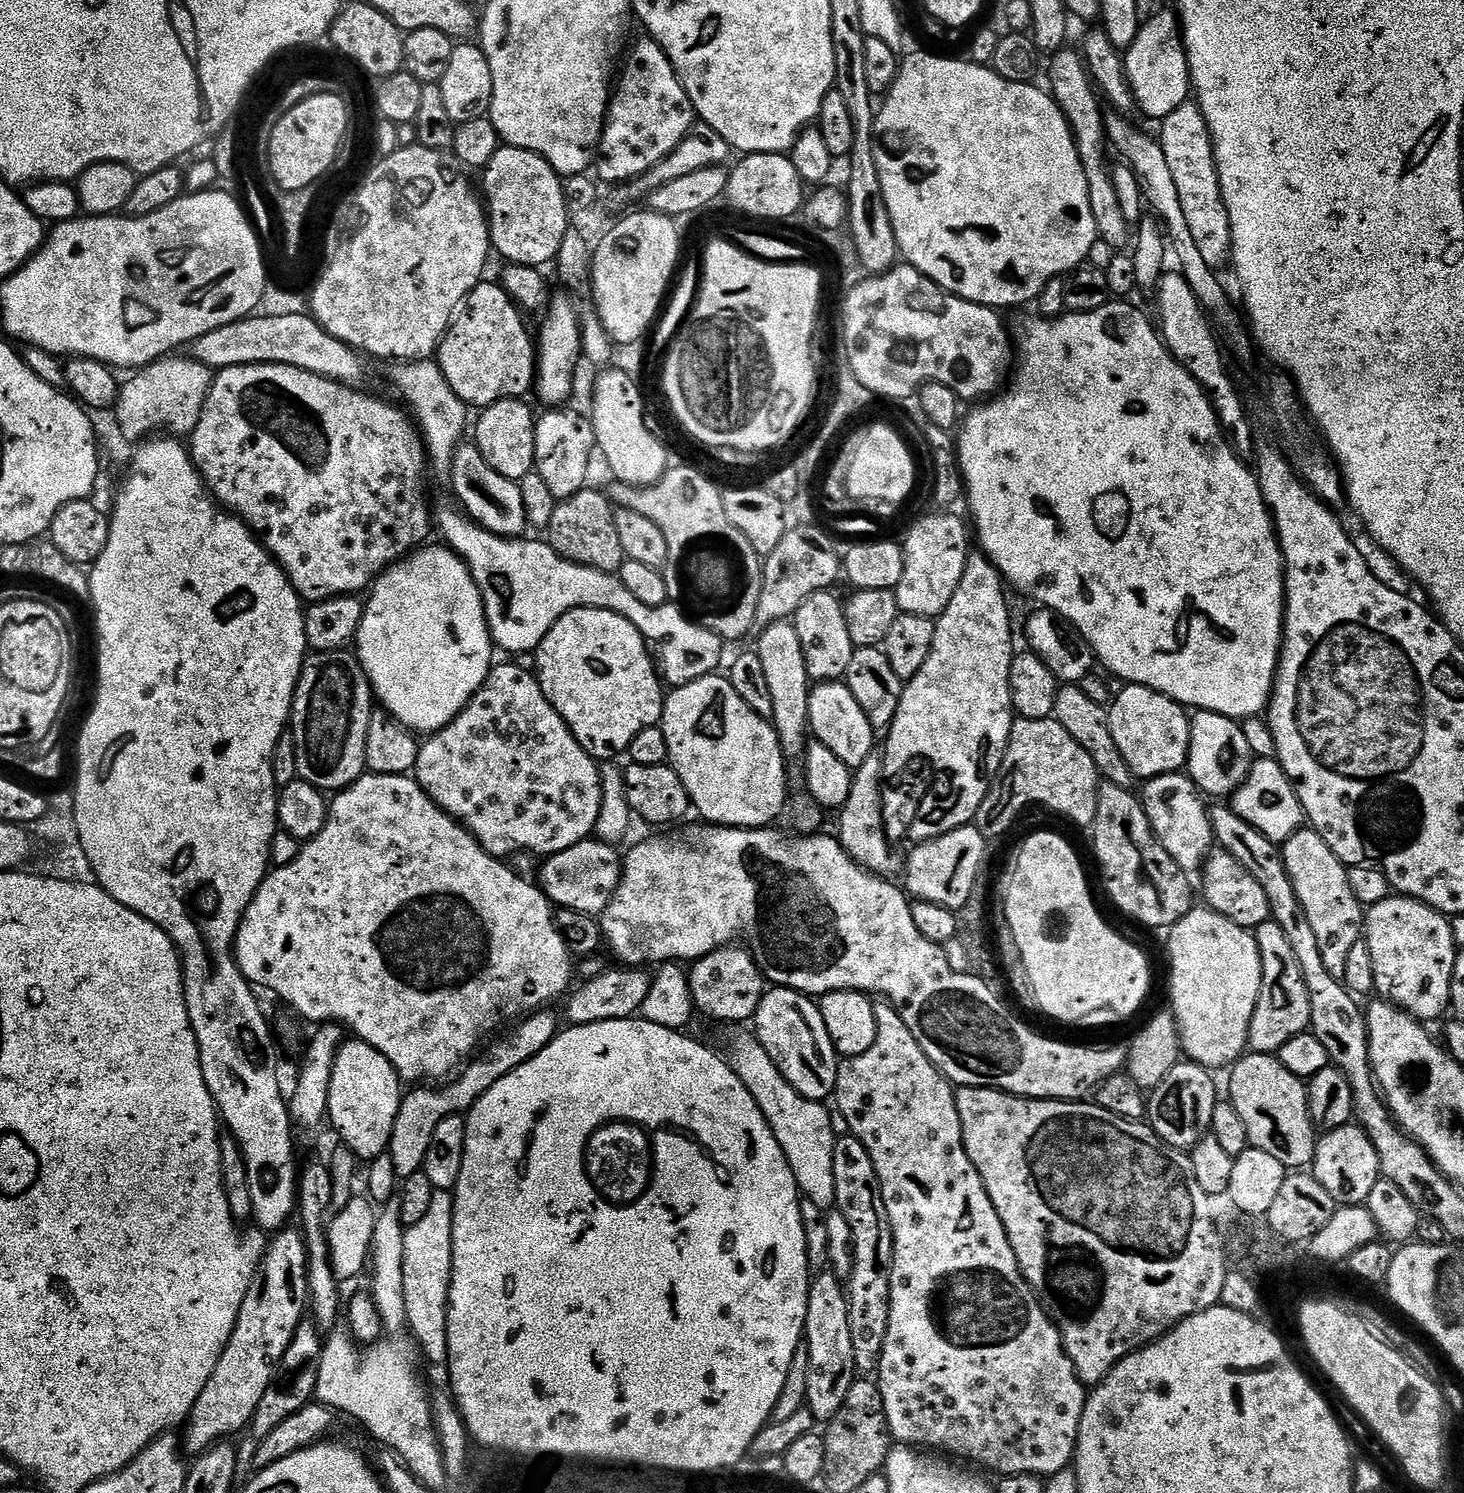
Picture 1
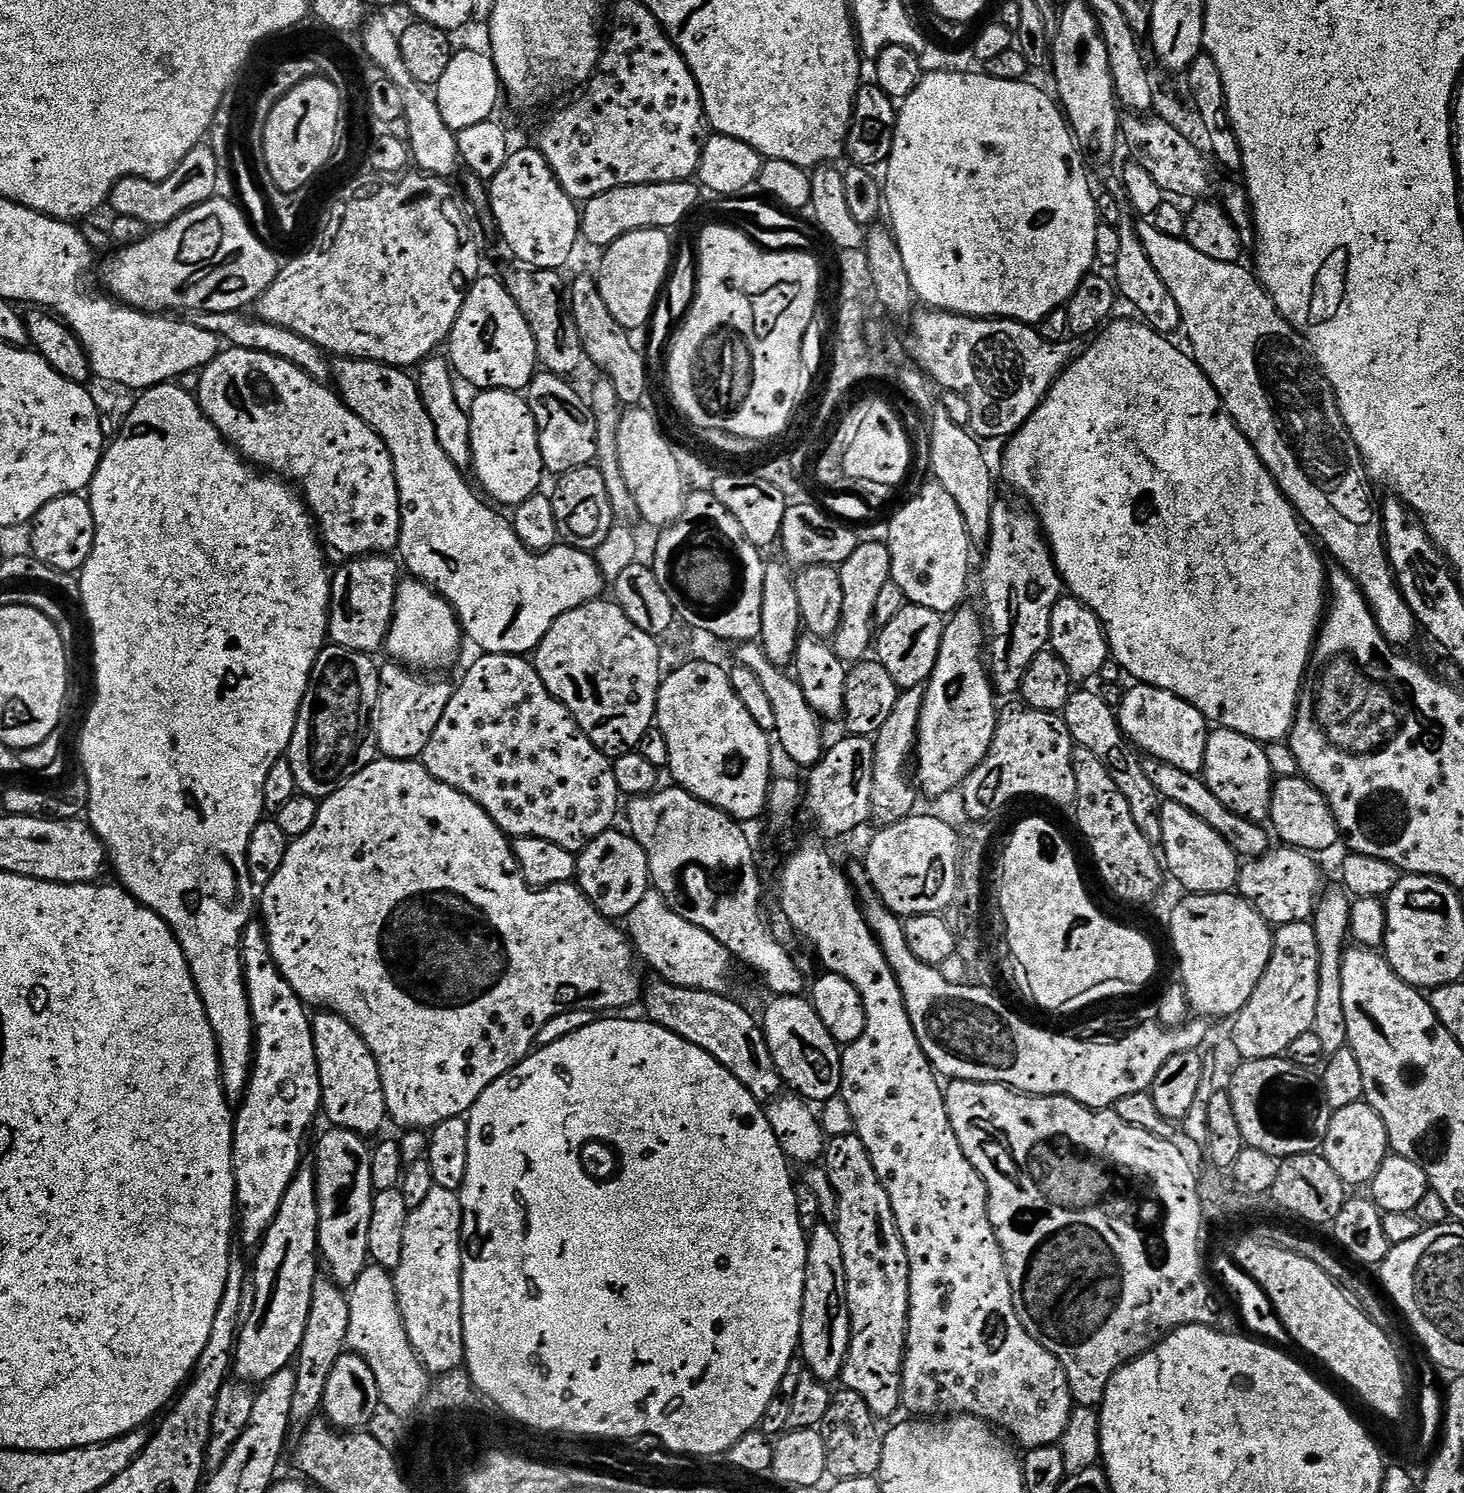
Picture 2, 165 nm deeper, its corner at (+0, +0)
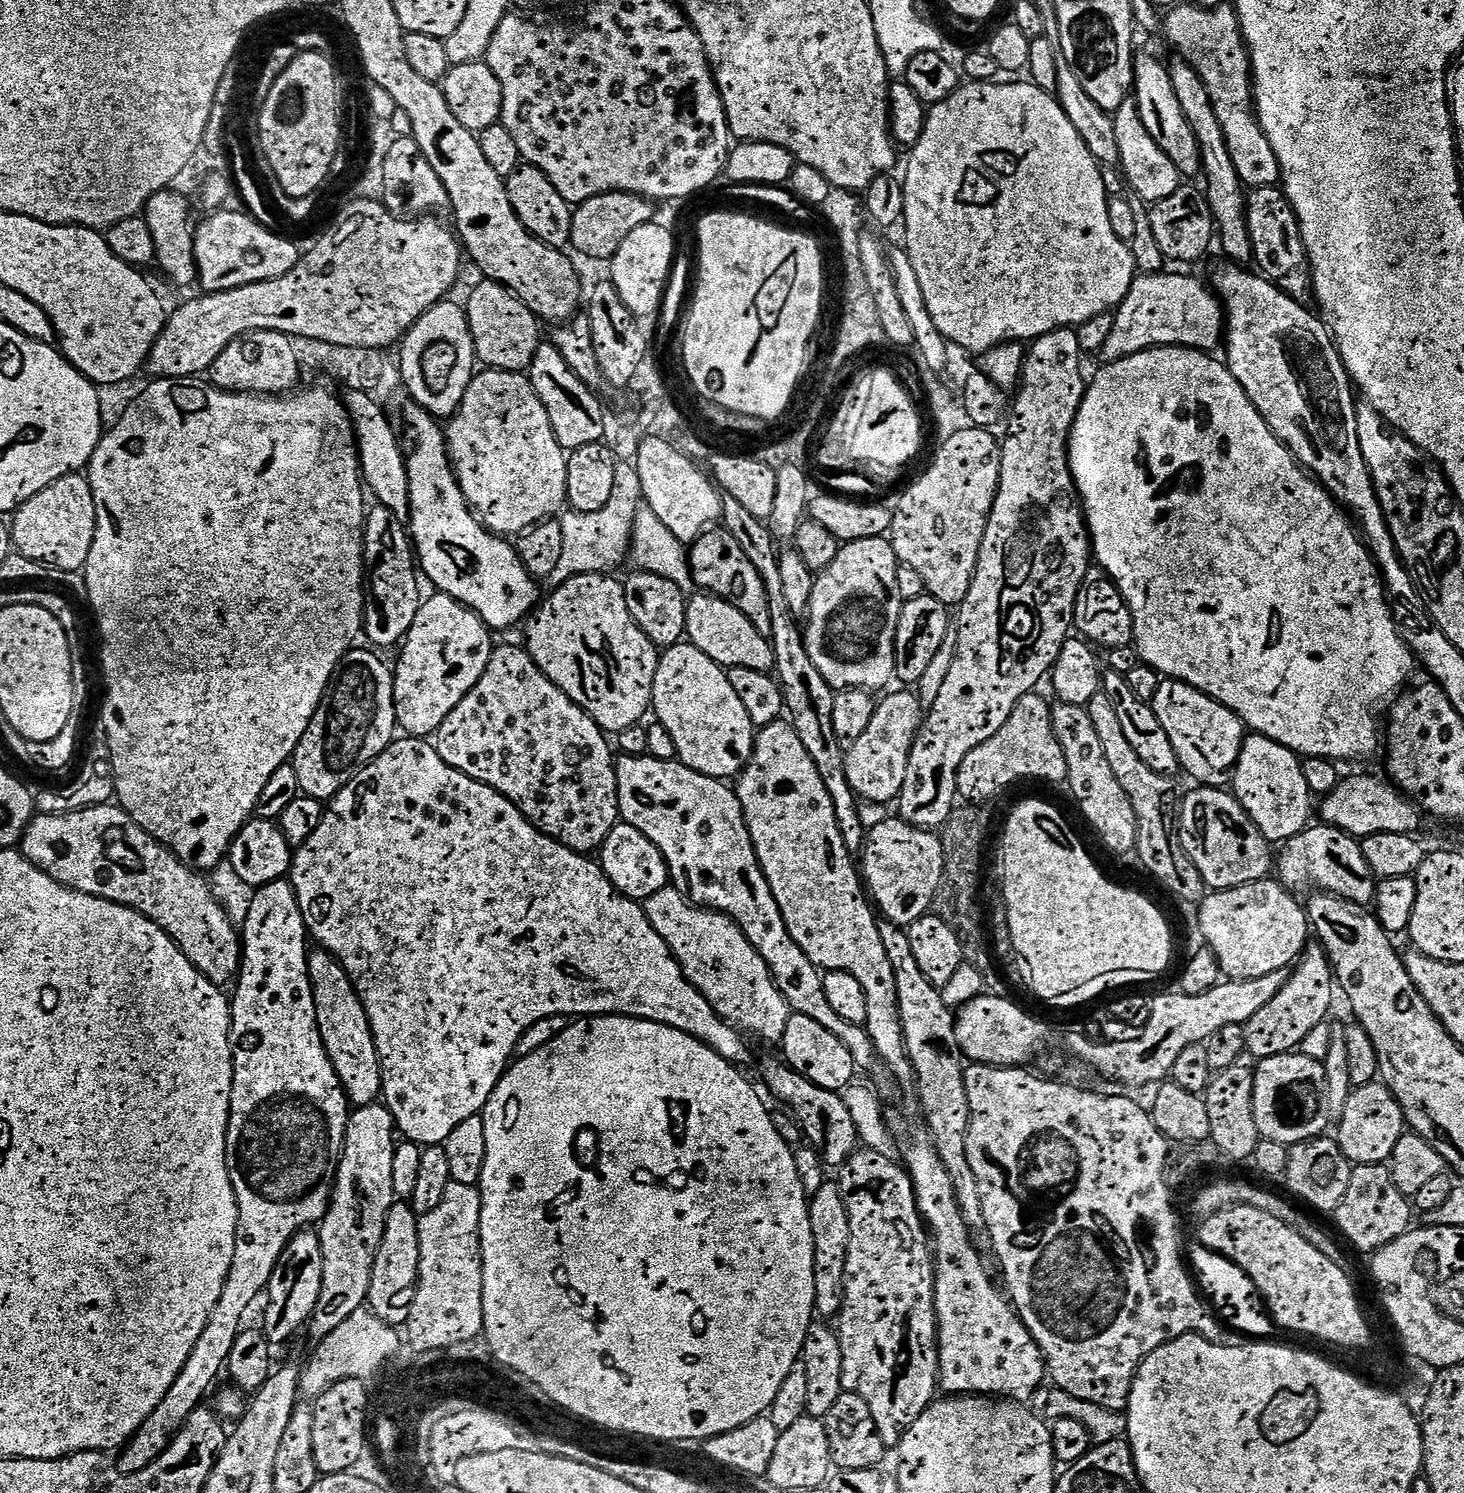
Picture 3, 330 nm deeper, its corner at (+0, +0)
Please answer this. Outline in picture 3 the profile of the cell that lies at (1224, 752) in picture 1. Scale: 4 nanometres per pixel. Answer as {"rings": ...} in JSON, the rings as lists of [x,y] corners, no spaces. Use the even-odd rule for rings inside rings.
{"rings":[[[1248,734],[1230,777],[1230,791],[1270,842],[1294,838],[1314,816],[1314,793],[1308,789],[1301,757],[1286,746],[1259,734]]]}

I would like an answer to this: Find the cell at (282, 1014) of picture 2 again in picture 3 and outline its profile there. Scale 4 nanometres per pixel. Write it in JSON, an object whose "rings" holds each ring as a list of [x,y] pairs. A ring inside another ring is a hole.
{"rings":[[[285,878],[283,880],[275,880],[257,889],[252,896],[253,898],[244,918],[244,924],[240,926],[240,971],[237,972],[237,979],[234,984],[234,989],[236,988],[236,990],[234,994],[232,993],[230,1000],[231,1026],[230,1034],[228,1035],[232,1054],[232,1093],[230,1094],[230,1118],[228,1119],[228,1133],[226,1134],[226,1166],[228,1167],[230,1182],[232,1183],[232,1189],[236,1195],[236,1205],[238,1206],[234,1262],[230,1266],[230,1274],[222,1286],[222,1298],[218,1298],[218,1306],[214,1306],[214,1314],[210,1314],[210,1322],[206,1322],[206,1330],[202,1330],[202,1335],[198,1337],[198,1342],[194,1342],[194,1350],[190,1350],[190,1358],[186,1358],[186,1366],[182,1366],[178,1378],[174,1378],[174,1386],[170,1386],[170,1390],[166,1390],[166,1398],[162,1398],[162,1402],[158,1402],[158,1406],[154,1406],[154,1414],[150,1414],[150,1418],[146,1418],[146,1422],[142,1422],[140,1429],[135,1432],[132,1439],[124,1445],[122,1451],[119,1453],[119,1456],[121,1456],[120,1461],[116,1464],[116,1468],[120,1476],[138,1474],[142,1470],[146,1470],[146,1466],[154,1463],[165,1452],[168,1445],[171,1444],[173,1438],[176,1437],[176,1433],[180,1431],[180,1427],[190,1418],[190,1414],[194,1414],[194,1410],[205,1403],[204,1395],[208,1391],[211,1393],[217,1387],[216,1379],[222,1376],[222,1373],[225,1371],[228,1359],[230,1358],[230,1350],[234,1350],[234,1342],[238,1338],[240,1331],[245,1327],[246,1321],[244,1321],[244,1315],[251,1310],[252,1303],[259,1296],[261,1299],[265,1295],[268,1283],[270,1282],[270,1274],[274,1274],[274,1266],[278,1266],[278,1258],[282,1258],[282,1250],[286,1250],[290,1238],[294,1238],[298,1233],[319,1225],[324,1215],[327,1214],[328,1203],[332,1200],[332,1186],[336,1179],[336,1168],[340,1165],[340,1155],[344,1149],[350,1105],[348,1096],[344,1093],[342,1082],[338,1078],[338,1074],[334,1070],[334,1066],[330,1062],[330,1058],[326,1054],[324,1043],[322,1042],[322,1034],[318,1026],[317,1010],[314,1006],[312,980],[309,978],[308,954],[310,950],[306,944],[309,944],[310,940],[307,935],[305,920],[302,918],[301,908],[297,904],[296,891],[293,890],[291,881]]]}

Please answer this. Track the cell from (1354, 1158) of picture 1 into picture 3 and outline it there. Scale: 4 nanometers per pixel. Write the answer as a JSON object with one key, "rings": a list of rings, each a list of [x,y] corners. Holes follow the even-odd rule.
{"rings":[[[1383,1082],[1353,1088],[1346,1106],[1338,1118],[1340,1129],[1334,1132],[1340,1149],[1353,1165],[1382,1164],[1391,1161],[1394,1146],[1406,1135],[1404,1115],[1394,1094]]]}

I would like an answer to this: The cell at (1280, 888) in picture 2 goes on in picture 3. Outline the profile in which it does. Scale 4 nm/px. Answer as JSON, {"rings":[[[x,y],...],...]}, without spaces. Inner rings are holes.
{"rings":[[[1320,822],[1317,825],[1317,828],[1309,826],[1294,838],[1283,841],[1281,848],[1284,849],[1278,852],[1274,860],[1274,872],[1280,883],[1293,894],[1319,890],[1324,894],[1339,896],[1350,904],[1371,905],[1376,897],[1378,880],[1362,854],[1360,840],[1331,828],[1329,824]]]}

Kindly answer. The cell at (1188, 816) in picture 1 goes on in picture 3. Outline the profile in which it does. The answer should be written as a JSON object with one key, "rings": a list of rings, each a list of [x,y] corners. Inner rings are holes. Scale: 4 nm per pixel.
{"rings":[[[1200,786],[1189,791],[1178,821],[1178,844],[1187,862],[1197,868],[1212,890],[1237,888],[1265,879],[1274,868],[1274,852],[1268,849],[1270,841],[1254,826],[1231,791],[1224,788]]]}

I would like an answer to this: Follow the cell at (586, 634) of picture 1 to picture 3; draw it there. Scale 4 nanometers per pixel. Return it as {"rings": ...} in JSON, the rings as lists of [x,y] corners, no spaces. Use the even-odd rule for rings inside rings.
{"rings":[[[586,573],[584,576],[573,576],[560,587],[557,587],[552,593],[553,596],[543,601],[535,609],[534,615],[527,621],[528,627],[528,644],[526,643],[526,651],[531,656],[533,662],[538,665],[546,674],[546,678],[550,678],[550,682],[557,684],[563,692],[565,692],[585,714],[604,729],[608,734],[619,734],[627,728],[635,728],[641,723],[640,720],[644,715],[649,715],[652,707],[652,691],[654,690],[654,674],[658,670],[658,662],[660,661],[660,652],[655,644],[645,632],[640,629],[634,622],[634,618],[630,614],[630,606],[626,606],[626,594],[624,593],[624,585],[615,575],[600,575],[598,573]]]}

